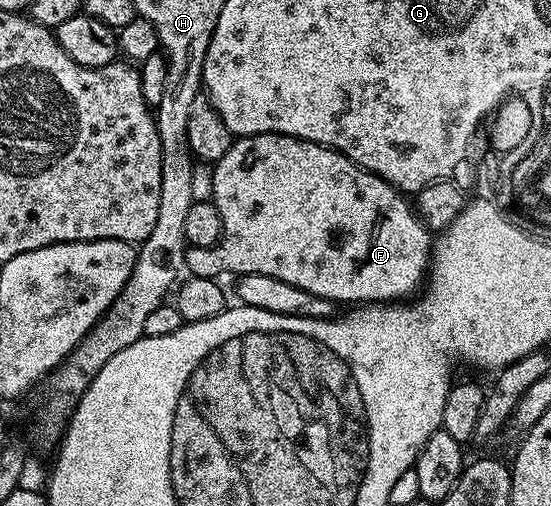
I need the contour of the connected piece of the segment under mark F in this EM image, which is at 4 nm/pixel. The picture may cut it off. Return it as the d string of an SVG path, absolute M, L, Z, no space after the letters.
M254 134L248 138L236 137L231 143L229 152L214 163L211 176L213 178L213 196L217 212L221 212L223 239L209 248L190 247L187 252L186 269L197 278L218 279L219 274L256 274L257 276L273 276L277 280L285 280L285 284L293 284L293 288L305 288L305 292L313 292L313 296L321 296L336 304L391 304L396 300L407 300L424 285L429 274L429 263L433 253L433 234L427 229L416 207L407 203L408 195L398 186L391 185L383 178L362 170L356 162L350 162L344 154L338 154L330 146L322 146L316 142L303 142L293 136L284 134Z

